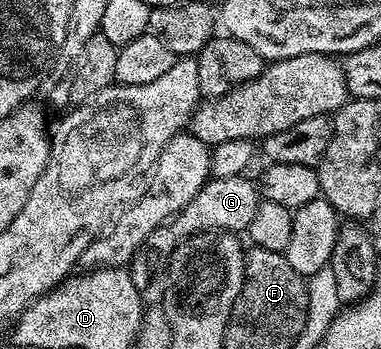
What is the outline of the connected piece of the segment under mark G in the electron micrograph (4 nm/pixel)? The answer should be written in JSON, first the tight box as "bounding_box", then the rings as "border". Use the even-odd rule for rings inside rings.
{"bounding_box":[145,174,260,255],"border":[[[241,174],[227,178],[211,177],[204,188],[200,188],[200,192],[179,214],[175,214],[165,226],[150,234],[146,240],[145,249],[151,250],[154,254],[173,255],[176,247],[187,236],[193,236],[199,232],[245,231],[252,224],[252,216],[256,216],[256,208],[260,201],[260,186],[255,179],[254,182],[250,176]]]}

